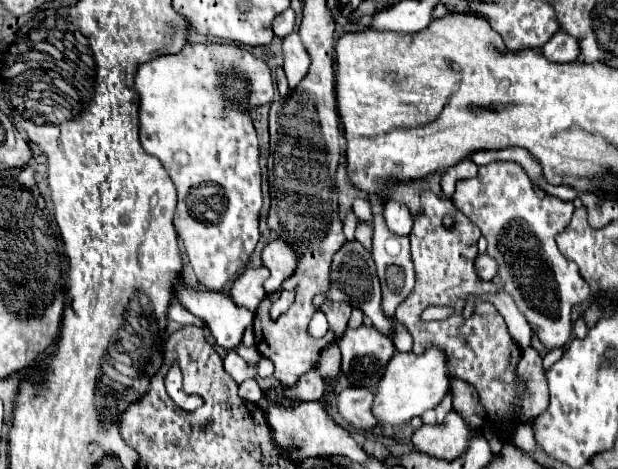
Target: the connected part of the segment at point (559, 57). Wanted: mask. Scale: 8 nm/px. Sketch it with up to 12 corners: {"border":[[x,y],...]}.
{"border":[[556,33],[542,55],[552,63],[572,63],[578,57],[574,37]]}

